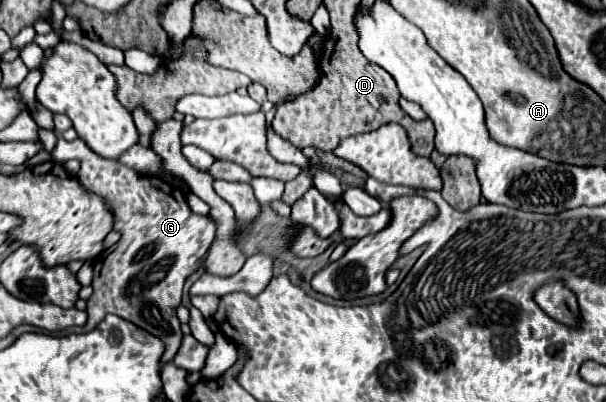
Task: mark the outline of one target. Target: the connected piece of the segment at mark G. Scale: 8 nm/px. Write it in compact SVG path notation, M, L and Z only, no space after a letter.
M59 136L55 148L51 150L51 158L55 162L63 162L63 158L77 158L81 162L81 170L79 170L77 178L91 192L97 192L99 196L107 198L109 208L115 212L115 230L121 232L121 240L107 250L101 264L93 264L93 296L87 300L89 320L81 328L81 332L93 330L105 318L105 314L113 312L137 326L143 326L145 330L149 330L149 332L157 334L161 340L165 340L165 354L169 354L169 352L177 354L181 340L183 340L183 332L179 328L181 324L177 322L175 310L181 304L183 284L185 284L187 276L197 268L197 262L203 258L203 254L209 250L211 242L215 240L217 222L211 216L195 214L189 208L185 194L179 188L173 188L165 180L155 178L155 176L135 174L133 168L121 166L117 160L101 158L81 138L67 142L65 138Z

